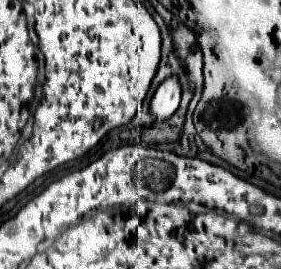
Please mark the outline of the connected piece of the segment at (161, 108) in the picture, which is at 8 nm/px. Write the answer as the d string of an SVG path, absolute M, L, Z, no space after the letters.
M169 77L153 93L153 97L149 101L149 113L151 113L153 119L165 121L165 119L169 119L177 111L179 101L181 101L179 81L175 77Z

